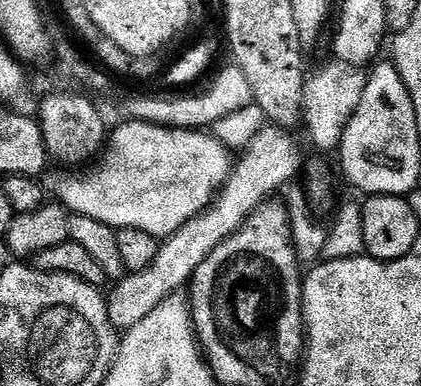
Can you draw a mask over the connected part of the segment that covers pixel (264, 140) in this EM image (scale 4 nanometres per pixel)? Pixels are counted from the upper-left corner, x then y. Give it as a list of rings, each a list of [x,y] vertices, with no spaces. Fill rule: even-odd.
[[[278,125],[264,126],[250,145],[242,152],[243,155],[234,160],[231,175],[216,196],[200,215],[194,215],[177,233],[162,240],[157,257],[143,271],[128,274],[127,278],[118,280],[115,287],[106,296],[109,309],[109,321],[115,326],[116,332],[125,333],[133,329],[133,325],[141,325],[165,297],[176,294],[186,288],[195,275],[197,265],[221,245],[248,217],[260,206],[276,194],[278,187],[283,187],[291,178],[298,176],[305,165],[305,155],[299,152],[290,130]]]

